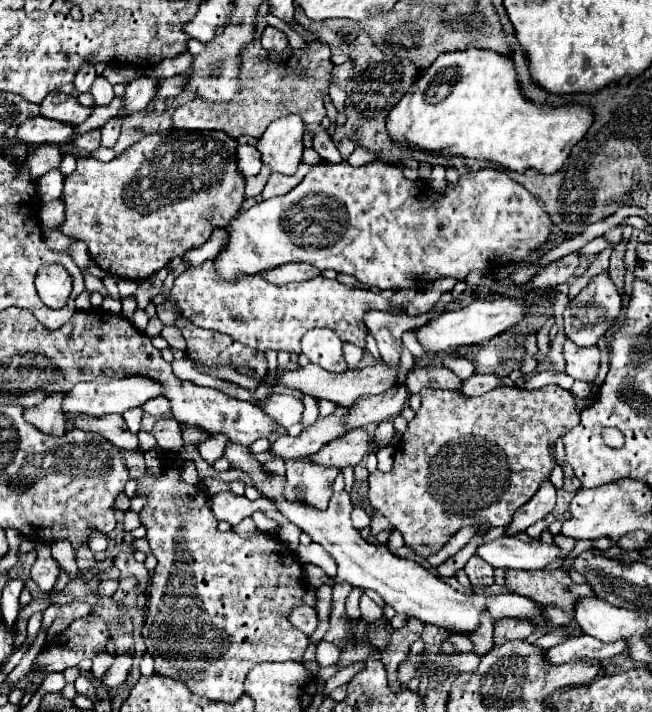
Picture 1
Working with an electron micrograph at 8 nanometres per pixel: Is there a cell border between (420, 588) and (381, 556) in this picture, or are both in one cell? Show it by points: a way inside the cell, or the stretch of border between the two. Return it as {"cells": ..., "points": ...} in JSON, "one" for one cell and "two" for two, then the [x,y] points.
{"cells":"one","points":[[392,581]]}

